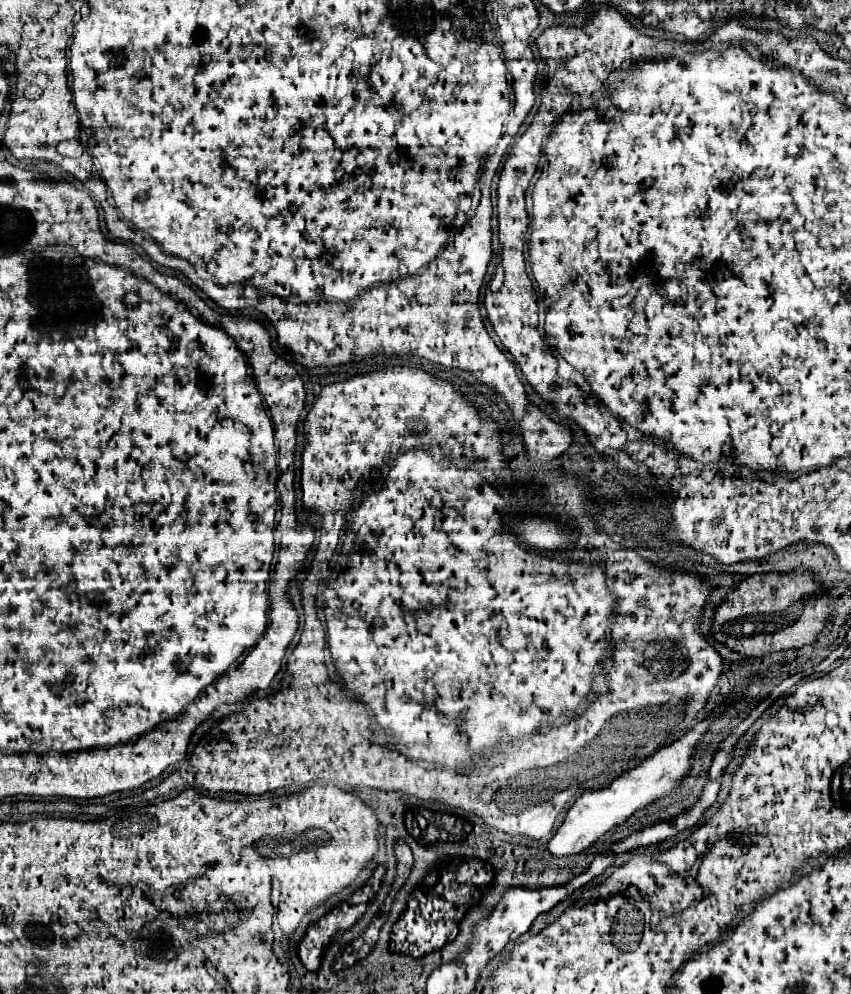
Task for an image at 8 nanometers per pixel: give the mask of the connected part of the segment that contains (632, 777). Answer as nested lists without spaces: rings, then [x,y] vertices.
[[[712,720],[696,724],[686,736],[678,738],[676,742],[672,742],[672,744],[668,744],[664,748],[660,748],[656,754],[652,754],[650,758],[646,758],[644,762],[640,762],[636,768],[624,772],[622,776],[618,776],[616,780],[612,780],[608,786],[604,786],[600,790],[588,790],[582,796],[578,796],[578,800],[570,806],[570,810],[568,810],[562,826],[556,830],[556,834],[548,842],[550,854],[554,854],[554,856],[580,854],[586,848],[590,848],[610,828],[614,828],[616,824],[622,824],[636,810],[644,808],[646,804],[654,802],[656,798],[672,794],[672,790],[676,788],[676,784],[680,782],[680,778],[690,772],[692,752],[696,748],[698,740],[706,734],[710,722]]]

